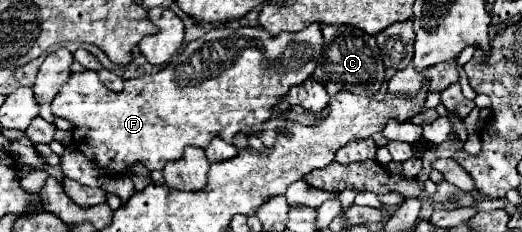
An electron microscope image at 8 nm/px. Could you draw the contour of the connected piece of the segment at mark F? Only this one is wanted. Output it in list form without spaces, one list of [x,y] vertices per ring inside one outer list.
[[[312,24],[300,32],[280,32],[278,36],[264,32],[260,26],[216,28],[184,46],[184,50],[160,72],[126,80],[122,92],[108,90],[94,70],[72,74],[52,100],[52,112],[54,116],[74,122],[72,132],[78,150],[84,152],[88,160],[96,160],[106,174],[122,174],[134,162],[144,162],[148,170],[162,170],[166,160],[178,160],[188,144],[206,148],[212,136],[222,136],[230,142],[244,126],[266,122],[272,116],[272,106],[278,104],[278,98],[286,94],[290,86],[302,84],[312,76],[322,52],[322,42],[320,24]]]

